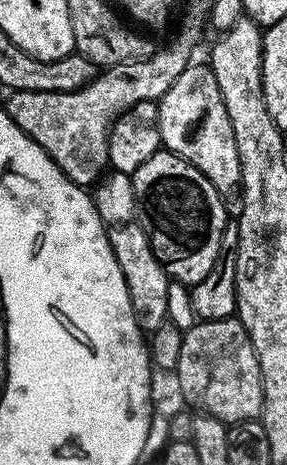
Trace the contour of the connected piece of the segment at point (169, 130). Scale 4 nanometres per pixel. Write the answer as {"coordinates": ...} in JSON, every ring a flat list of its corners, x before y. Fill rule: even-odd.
{"coordinates":[[191,63,184,74,168,86,168,94,157,101,157,106,162,148,196,166,196,170,203,172,218,192,237,193,242,182,242,171,236,138,232,134,228,110,224,110,224,98,220,98,220,86,216,86,216,78,209,66]]}

